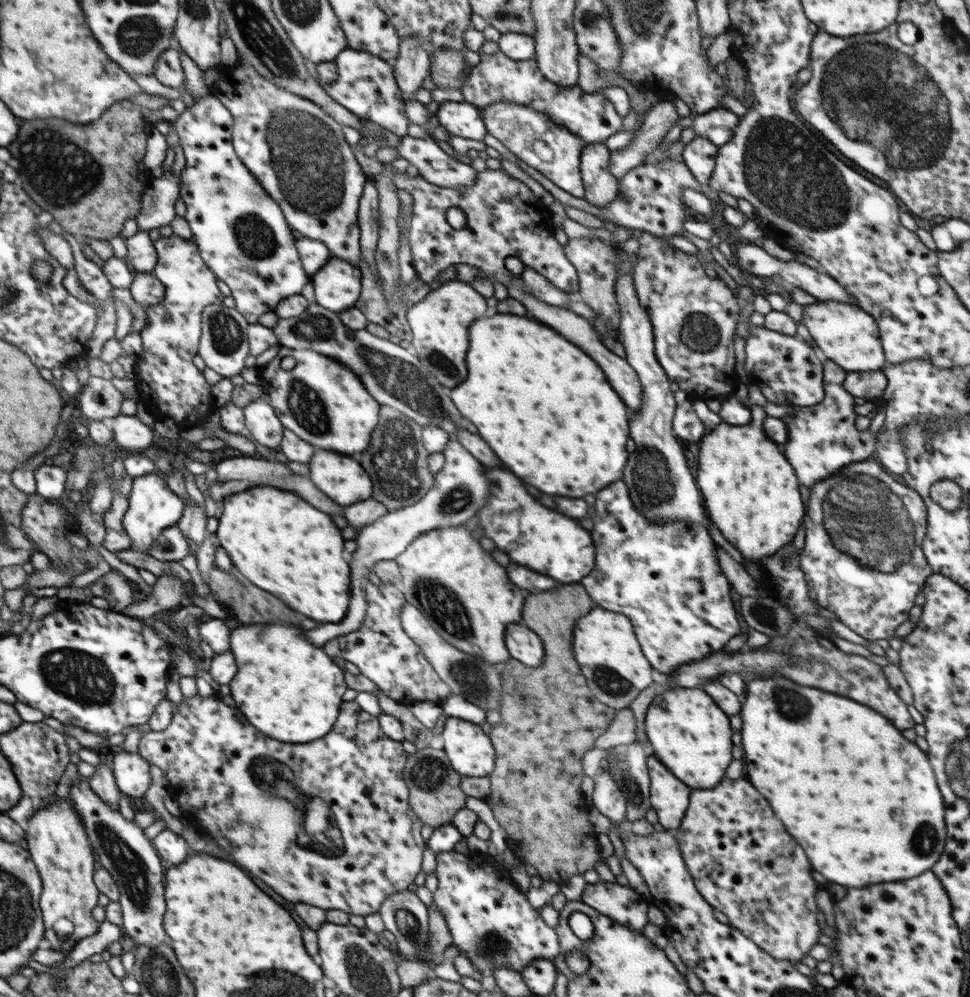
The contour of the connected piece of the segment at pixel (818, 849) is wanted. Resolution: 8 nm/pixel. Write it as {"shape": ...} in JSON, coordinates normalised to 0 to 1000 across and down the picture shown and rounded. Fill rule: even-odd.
{"shape":[[[798,678],[794,682],[778,681],[777,684],[771,685],[771,700],[765,706],[765,746],[767,746],[767,760],[769,760],[769,776],[773,784],[781,790],[781,794],[786,794],[786,798],[790,798],[798,816],[806,820],[806,826],[810,828],[810,832],[829,851],[838,873],[845,875],[856,887],[862,885],[868,889],[889,891],[903,885],[922,885],[922,881],[936,883],[959,874],[971,859],[976,842],[973,805],[963,774],[959,770],[957,758],[944,746],[936,744],[911,718],[907,718],[899,710],[893,710],[864,696],[819,686],[819,682],[812,682],[812,680]]]}

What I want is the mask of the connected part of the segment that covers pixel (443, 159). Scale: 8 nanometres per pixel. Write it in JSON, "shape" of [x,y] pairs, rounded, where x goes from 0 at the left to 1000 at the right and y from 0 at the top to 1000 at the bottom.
{"shape":[[[422,135],[412,139],[410,154],[431,169],[432,175],[441,183],[468,191],[487,187],[492,172],[484,164],[464,157],[448,139],[427,138]]]}

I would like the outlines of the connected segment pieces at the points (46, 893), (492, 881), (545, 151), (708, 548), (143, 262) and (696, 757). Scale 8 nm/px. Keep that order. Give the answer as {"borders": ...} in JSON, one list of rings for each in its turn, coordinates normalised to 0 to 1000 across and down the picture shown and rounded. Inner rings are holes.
{"borders":[[[[52,799],[53,803],[37,812],[29,822],[29,832],[26,842],[29,846],[31,861],[35,864],[38,874],[45,884],[45,893],[41,899],[42,918],[45,920],[46,941],[45,949],[71,957],[82,942],[100,937],[103,926],[95,918],[96,911],[101,907],[101,890],[97,889],[95,879],[99,875],[99,859],[95,859],[92,839],[84,819],[76,811],[76,805],[71,800]],[[67,921],[76,927],[72,939],[62,939],[56,933],[56,927]]],[[[469,853],[449,856],[452,882],[446,905],[460,922],[467,947],[498,978],[509,971],[523,969],[537,973],[551,962],[571,961],[577,957],[574,935],[559,923],[542,898],[531,889],[525,875],[503,858],[477,857]]],[[[524,100],[504,104],[495,111],[505,136],[515,140],[534,159],[563,177],[575,189],[594,199],[603,199],[598,171],[600,151],[603,147],[601,138],[574,125],[564,114]]],[[[641,481],[614,495],[612,512],[614,524],[610,530],[610,542],[614,551],[614,568],[598,585],[621,610],[649,621],[661,653],[677,676],[689,678],[699,669],[744,653],[753,640],[768,633],[755,588],[745,577],[739,559],[739,546],[724,526],[715,523],[671,525],[672,520],[667,521],[659,515],[649,499],[648,489]]],[[[142,231],[138,237],[130,240],[129,246],[132,251],[131,261],[134,261],[139,273],[157,274],[163,267],[162,250],[155,240],[155,233]]],[[[699,690],[678,696],[665,713],[665,734],[673,754],[697,780],[713,792],[736,790],[746,780],[755,764],[753,722],[726,692]]]]}

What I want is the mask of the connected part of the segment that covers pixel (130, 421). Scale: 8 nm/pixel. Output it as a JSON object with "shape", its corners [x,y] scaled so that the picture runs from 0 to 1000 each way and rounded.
{"shape":[[[140,416],[116,417],[116,439],[127,449],[145,453],[154,447],[160,446],[159,438],[161,433],[148,423],[144,422]]]}

